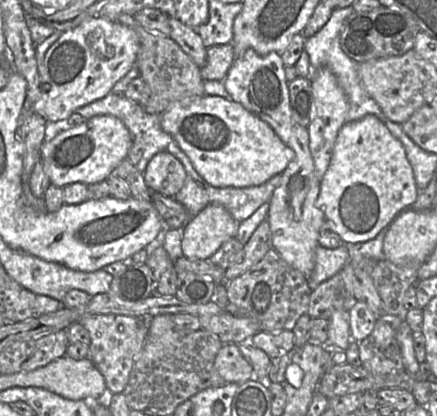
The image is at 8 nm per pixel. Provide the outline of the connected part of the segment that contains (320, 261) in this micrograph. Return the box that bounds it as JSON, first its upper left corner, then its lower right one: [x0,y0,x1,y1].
[309,244,349,290]

